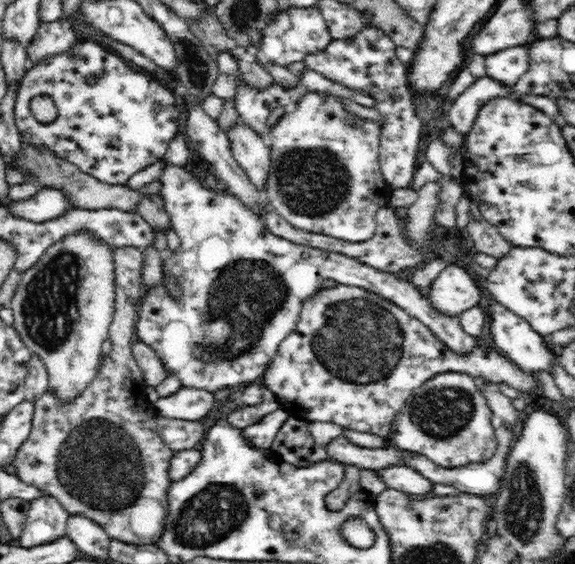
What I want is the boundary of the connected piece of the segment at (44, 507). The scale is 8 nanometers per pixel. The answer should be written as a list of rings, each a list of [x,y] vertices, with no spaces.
[[[52,495],[30,501],[26,525],[19,538],[21,548],[54,543],[67,536],[71,515]]]

